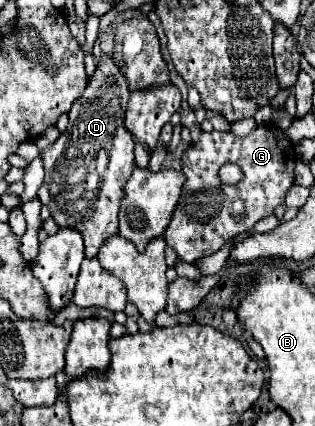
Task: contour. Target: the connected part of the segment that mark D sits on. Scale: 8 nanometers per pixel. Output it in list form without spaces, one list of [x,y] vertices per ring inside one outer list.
[[[100,54],[96,72],[88,80],[88,86],[84,88],[82,96],[70,108],[70,122],[66,132],[48,150],[42,152],[46,176],[38,190],[38,198],[42,200],[42,204],[46,204],[52,210],[52,218],[60,228],[68,226],[82,232],[86,256],[96,256],[104,240],[118,232],[118,202],[122,196],[122,186],[126,184],[134,168],[134,140],[132,134],[124,128],[124,112],[128,96],[130,96],[128,82],[124,80],[120,68],[116,68],[116,62],[112,62],[112,54]]]

